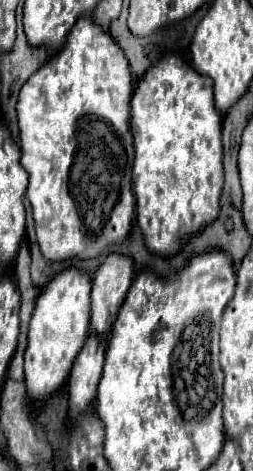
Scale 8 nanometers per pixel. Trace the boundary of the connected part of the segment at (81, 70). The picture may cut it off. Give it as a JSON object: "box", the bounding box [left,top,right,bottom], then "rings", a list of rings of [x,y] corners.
{"box":[17,17,135,261],"rings":[[[81,17],[69,31],[63,49],[23,85],[17,101],[21,165],[29,173],[27,197],[33,207],[37,241],[43,257],[49,261],[65,261],[67,257],[95,259],[109,245],[127,239],[135,219],[131,181],[135,147],[129,129],[131,97],[131,65],[113,37],[95,25],[91,17]]]}

